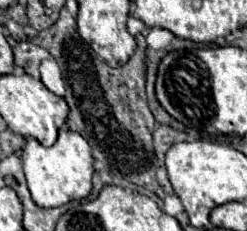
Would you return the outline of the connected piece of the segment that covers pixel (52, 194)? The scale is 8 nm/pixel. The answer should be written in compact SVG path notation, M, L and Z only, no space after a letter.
M62 126L58 132L58 140L54 146L42 146L38 140L28 138L22 150L22 166L28 188L32 192L32 200L42 208L56 208L70 200L82 200L92 190L92 148L90 144L70 128Z

